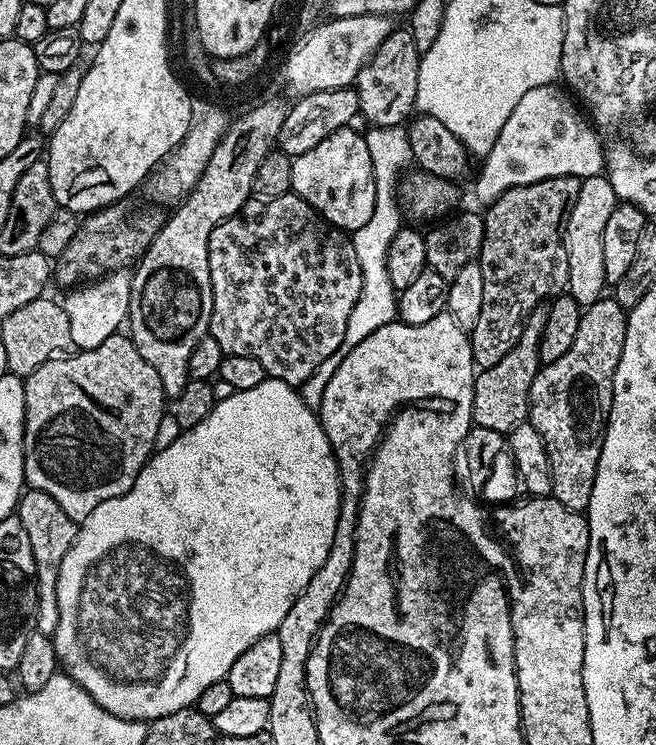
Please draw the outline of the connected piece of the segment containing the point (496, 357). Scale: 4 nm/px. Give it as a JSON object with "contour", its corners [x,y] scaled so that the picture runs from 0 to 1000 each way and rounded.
{"contour":[[[883,236],[832,239],[808,250],[787,250],[771,255],[771,260],[742,275],[736,286],[738,318],[729,345],[735,362],[735,417],[729,421],[729,432],[716,442],[720,487],[727,495],[745,494],[753,491],[753,486],[762,485],[774,474],[777,464],[790,459],[793,438],[814,416],[814,411],[855,396],[864,388],[866,353],[860,310],[866,302],[869,282],[875,282],[875,271],[881,271],[884,243]]]}

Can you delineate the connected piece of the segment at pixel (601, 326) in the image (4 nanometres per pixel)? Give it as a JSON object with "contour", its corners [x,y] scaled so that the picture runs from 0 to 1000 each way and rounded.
{"contour":[[[918,400],[905,405],[898,413],[889,415],[881,432],[881,450],[875,452],[875,459],[869,463],[869,470],[851,481],[851,486],[838,486],[828,490],[822,502],[814,507],[808,518],[808,540],[805,541],[805,564],[826,583],[826,599],[832,599],[832,609],[838,615],[838,631],[841,632],[841,663],[863,682],[863,685],[889,689],[899,674],[899,663],[905,663],[905,636],[912,631],[912,615],[918,609],[918,593],[921,592],[921,579],[927,576],[927,557],[933,549],[933,519],[936,518],[936,502],[942,497],[942,481],[948,481],[948,464],[954,459],[954,438],[957,436],[957,419],[936,400]]]}

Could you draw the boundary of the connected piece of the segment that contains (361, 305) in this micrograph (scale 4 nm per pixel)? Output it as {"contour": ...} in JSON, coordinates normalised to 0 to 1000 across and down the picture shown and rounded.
{"contour":[[[575,262],[570,271],[570,287],[564,287],[564,298],[558,298],[558,303],[535,313],[540,341],[546,341],[546,357],[552,357],[552,395],[546,405],[540,405],[540,416],[534,416],[534,432],[527,438],[527,454],[524,455],[526,468],[546,464],[546,459],[570,448],[576,438],[599,434],[607,424],[607,393],[595,379],[595,368],[588,368],[588,336],[601,314],[613,303],[611,275],[605,264],[598,263]]]}

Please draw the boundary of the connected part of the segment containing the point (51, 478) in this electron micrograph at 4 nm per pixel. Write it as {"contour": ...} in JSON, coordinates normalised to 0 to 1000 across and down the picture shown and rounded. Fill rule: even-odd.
{"contour":[[[178,448],[162,454],[162,459],[155,459],[155,464],[117,470],[108,478],[90,478],[85,483],[58,491],[58,497],[52,497],[35,511],[37,642],[41,654],[44,656],[56,655],[76,663],[76,668],[82,668],[82,674],[88,674],[88,679],[95,679],[95,685],[101,685],[107,697],[117,701],[131,697],[137,685],[143,685],[143,679],[149,679],[155,674],[168,674],[168,668],[180,668],[201,656],[210,636],[218,631],[226,616],[239,605],[238,589],[244,585],[244,568],[248,566],[250,558],[253,564],[253,533],[247,523],[247,507],[241,507],[241,497],[235,497],[235,491],[229,491],[229,486],[223,486],[223,481],[216,481],[216,475],[210,475],[201,455],[188,450]]]}

